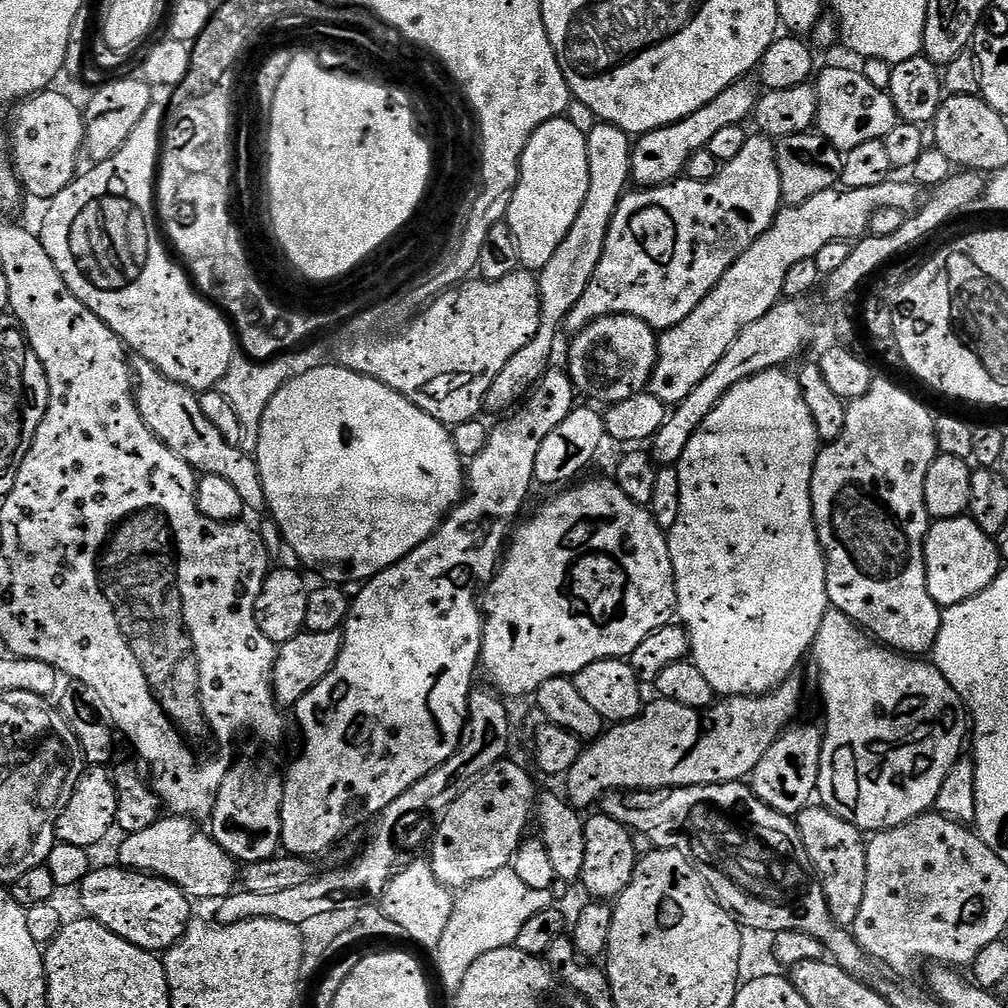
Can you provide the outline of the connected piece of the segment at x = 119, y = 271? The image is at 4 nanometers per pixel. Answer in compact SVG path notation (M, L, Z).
M153 102L146 114L142 114L142 122L134 126L130 138L126 138L124 145L110 159L93 163L89 172L81 171L66 190L47 201L45 208L48 209L38 227L38 235L46 254L50 254L50 262L54 262L74 298L86 305L131 351L133 348L141 359L151 362L163 376L199 394L215 389L226 370L230 370L232 357L238 352L238 340L229 317L197 291L189 273L179 263L176 265L164 249L154 193L165 119L165 105Z

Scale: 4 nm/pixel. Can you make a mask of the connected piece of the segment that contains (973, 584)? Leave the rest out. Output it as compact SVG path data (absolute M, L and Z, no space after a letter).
M968 514L929 523L928 535L924 537L924 561L930 598L941 609L966 602L966 598L974 598L974 594L986 590L1002 567L995 539L984 533L982 526L975 524Z

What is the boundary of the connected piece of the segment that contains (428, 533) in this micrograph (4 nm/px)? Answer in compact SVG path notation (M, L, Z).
M336 362L328 363L321 363L320 367L286 382L286 386L282 386L282 390L278 390L274 398L270 398L270 406L266 406L266 414L262 418L258 450L254 453L254 459L262 478L267 511L272 511L272 516L276 519L285 542L292 547L293 554L308 564L321 564L324 568L349 568L359 578L367 578L396 564L436 533L445 516L465 495L466 464L454 446L451 431L439 420L426 414L413 400L406 399L402 393L395 392L390 386L365 376L362 372L355 372Z

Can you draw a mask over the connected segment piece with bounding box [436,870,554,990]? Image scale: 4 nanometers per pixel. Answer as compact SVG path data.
M501 870L481 880L473 880L457 895L460 896L457 900L455 897L448 913L446 930L438 933L440 941L436 944L436 964L440 967L445 986L449 990L459 988L469 966L478 962L482 954L513 947L526 922L539 911L553 907L552 895L549 890L526 886L526 882L511 870Z

